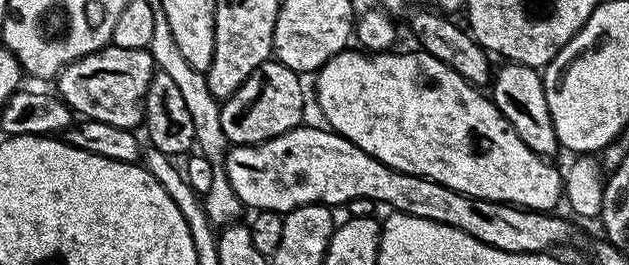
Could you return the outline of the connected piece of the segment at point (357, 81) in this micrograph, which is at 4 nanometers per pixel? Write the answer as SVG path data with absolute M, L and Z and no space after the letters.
M346 49L340 51L335 57L328 59L315 75L315 79L317 79L317 107L321 110L322 117L326 119L324 122L332 130L336 131L338 135L343 136L347 141L351 141L359 149L363 149L363 153L367 153L371 157L383 161L383 165L387 165L391 169L402 171L403 173L411 173L419 177L434 179L435 181L439 181L439 185L447 185L447 189L455 189L464 195L479 197L487 201L495 201L496 203L511 203L515 207L526 207L528 211L552 212L556 208L553 206L557 202L562 202L562 172L557 172L552 167L551 164L553 163L548 158L537 155L523 143L522 138L519 137L512 125L509 124L507 117L500 112L492 98L484 90L474 87L466 79L459 77L459 73L455 73L455 69L443 65L443 61L431 57L426 51L420 49L401 51L398 55L395 53L396 50L393 49L378 51L376 53L370 53L364 49L353 50Z

